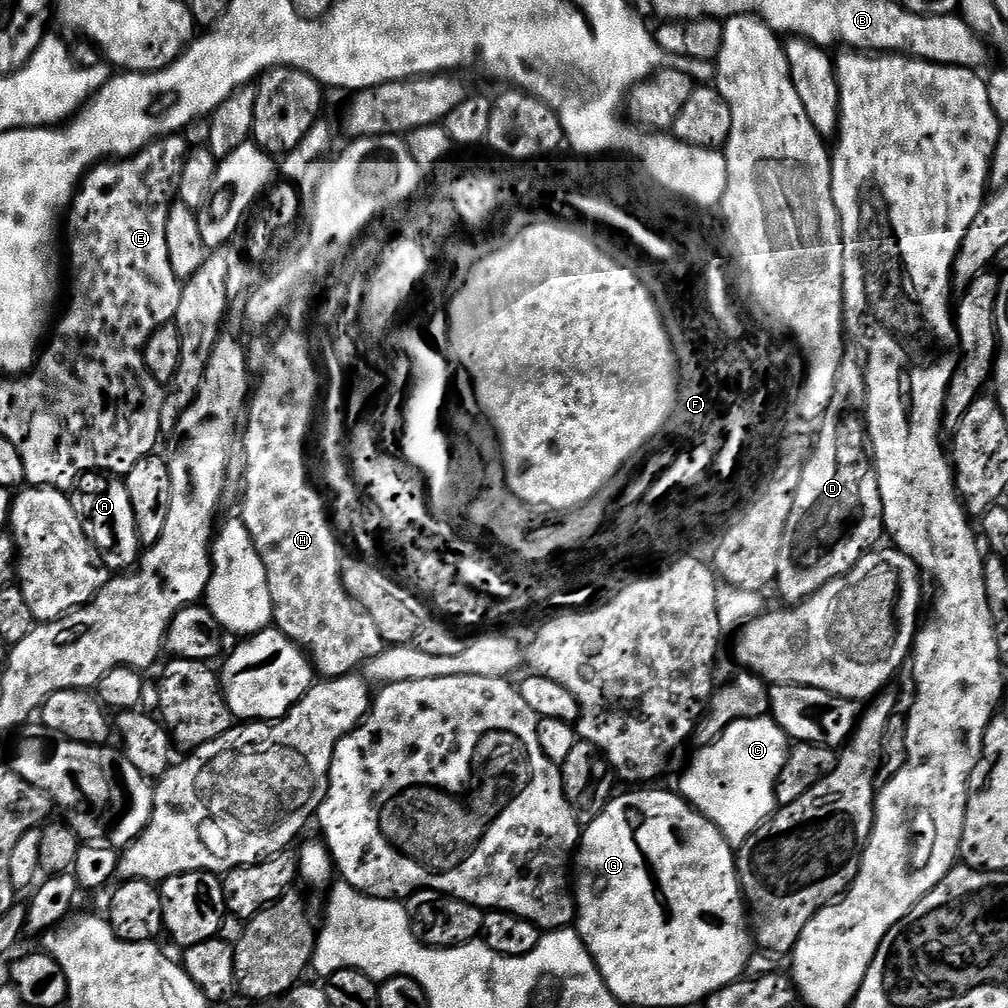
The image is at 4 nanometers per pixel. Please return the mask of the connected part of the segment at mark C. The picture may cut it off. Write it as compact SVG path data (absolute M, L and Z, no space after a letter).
M770 718L734 722L726 726L724 733L714 742L703 745L700 753L689 762L688 769L680 776L679 795L719 830L733 850L739 850L746 838L762 827L778 807L776 779L786 762L789 747L788 735Z

